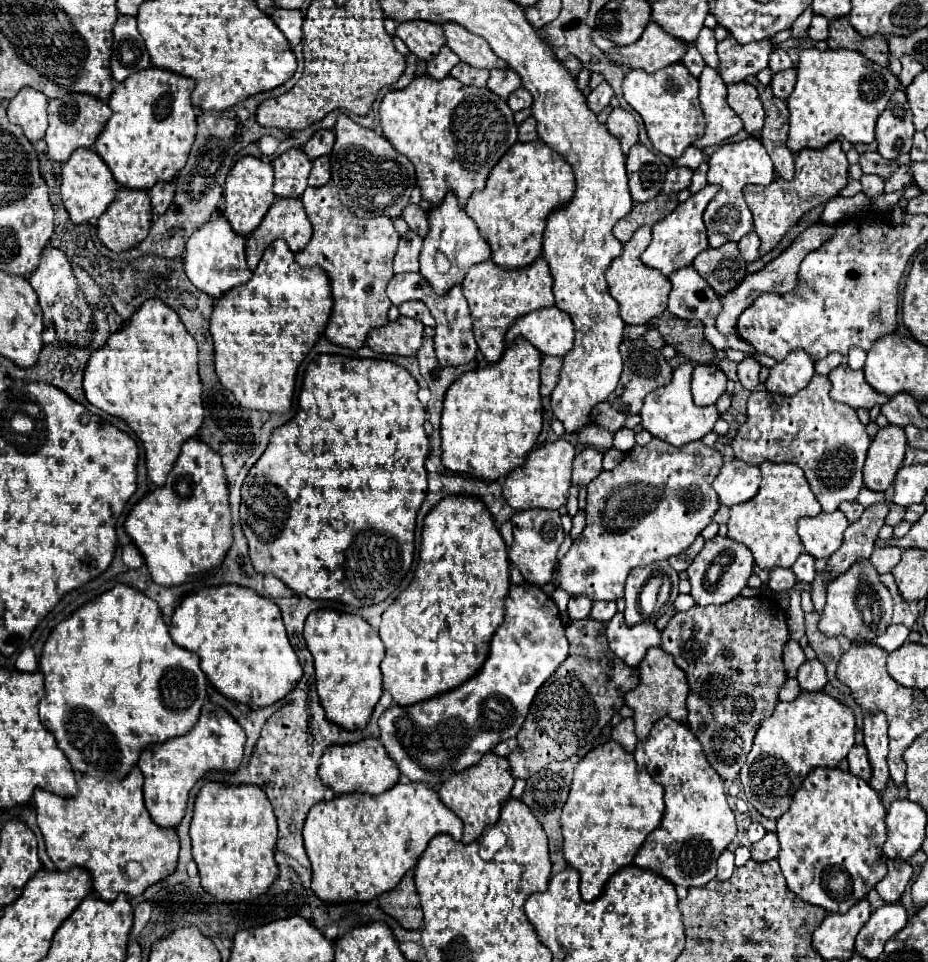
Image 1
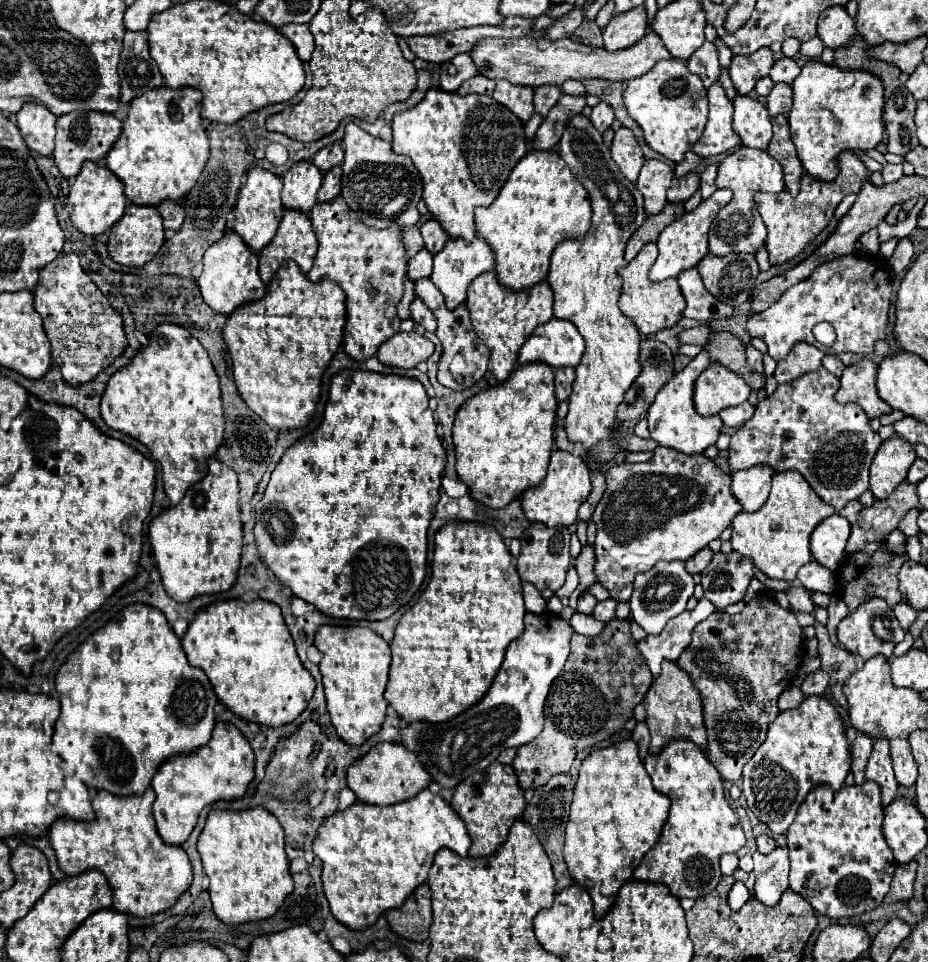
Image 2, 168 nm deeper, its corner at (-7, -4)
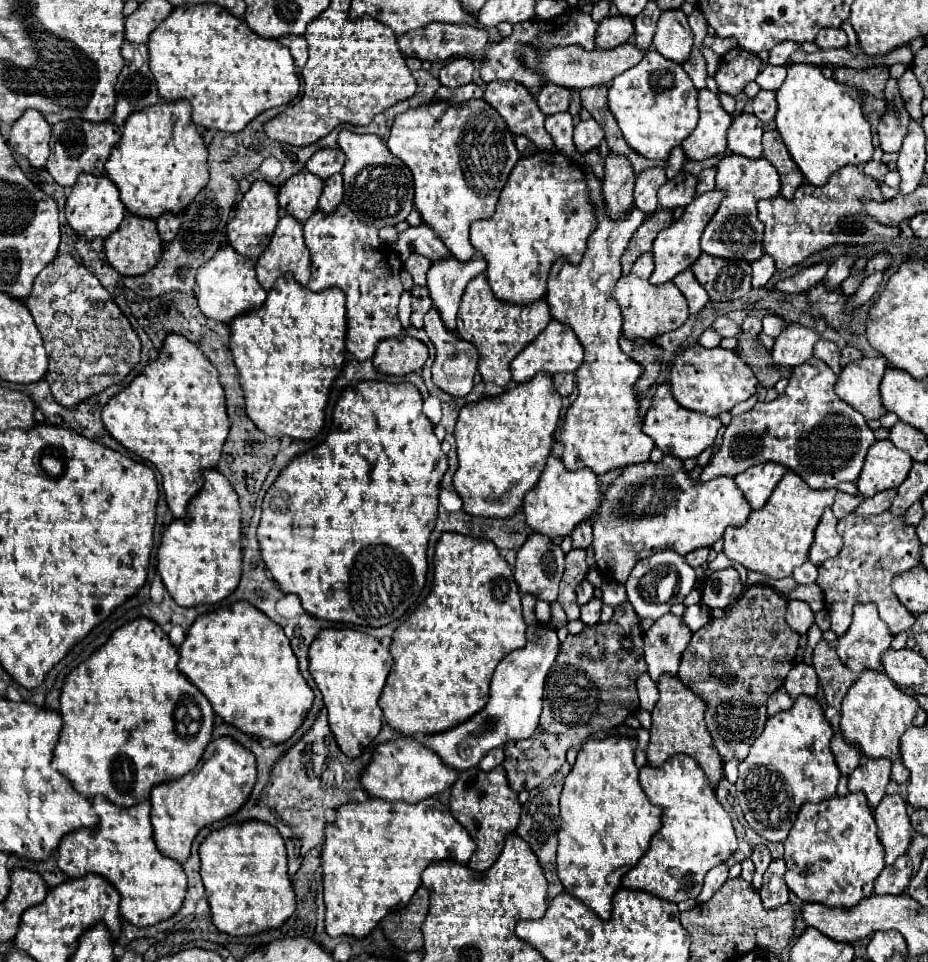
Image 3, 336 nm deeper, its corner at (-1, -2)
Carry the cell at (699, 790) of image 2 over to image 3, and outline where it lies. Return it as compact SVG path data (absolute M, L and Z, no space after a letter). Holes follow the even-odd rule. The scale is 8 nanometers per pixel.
M676 754L676 756L668 758L666 764L658 766L658 768L654 768L650 764L642 766L640 768L640 784L642 784L648 800L652 804L662 806L662 810L664 810L662 812L662 828L652 838L650 848L646 850L642 860L622 878L622 886L650 892L650 894L660 896L664 900L670 900L674 904L688 900L688 898L696 898L702 890L702 882L704 882L706 872L710 868L714 868L716 864L726 862L738 848L736 832L734 832L734 826L730 822L730 816L722 808L722 804L718 802L714 788L710 788L712 784L708 782L700 764L696 764L694 758L690 758L686 754Z

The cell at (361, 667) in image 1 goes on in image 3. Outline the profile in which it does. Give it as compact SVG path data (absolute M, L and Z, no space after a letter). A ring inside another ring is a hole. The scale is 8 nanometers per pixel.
M326 628L326 630L318 632L314 642L310 644L310 674L324 696L324 706L328 710L330 730L332 730L340 750L350 758L360 756L362 748L366 748L380 732L382 710L378 706L378 698L380 698L380 692L384 688L384 682L386 682L390 668L392 668L390 652L380 644L380 640L376 640L374 636L364 634L360 630Z

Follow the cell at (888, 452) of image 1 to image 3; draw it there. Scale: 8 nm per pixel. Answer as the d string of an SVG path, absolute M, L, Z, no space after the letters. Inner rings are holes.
M876 440L868 454L860 478L856 482L860 494L870 498L882 490L898 488L908 476L912 458L908 452L902 452L890 444L890 440Z

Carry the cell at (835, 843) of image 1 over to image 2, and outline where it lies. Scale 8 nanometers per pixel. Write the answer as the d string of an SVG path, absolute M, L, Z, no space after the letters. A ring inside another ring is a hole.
M864 782L860 786L842 786L834 792L830 786L820 786L812 790L802 802L796 820L792 822L786 838L790 850L790 888L804 896L806 902L820 914L830 918L860 916L884 902L894 874L894 858L882 836L882 802L876 782Z

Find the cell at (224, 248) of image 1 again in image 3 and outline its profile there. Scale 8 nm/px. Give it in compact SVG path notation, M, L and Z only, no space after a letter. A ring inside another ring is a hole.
M230 244L222 246L208 262L198 268L196 276L196 300L204 316L228 324L234 316L250 310L260 308L266 300L264 288L256 280L254 260L238 254Z

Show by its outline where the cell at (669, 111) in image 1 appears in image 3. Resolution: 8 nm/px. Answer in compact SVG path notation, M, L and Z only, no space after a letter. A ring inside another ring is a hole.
M650 50L640 64L628 68L612 80L608 106L616 116L626 142L646 158L668 160L670 150L680 146L698 122L698 90L694 88L690 76L686 76L682 64L662 58L656 50Z

